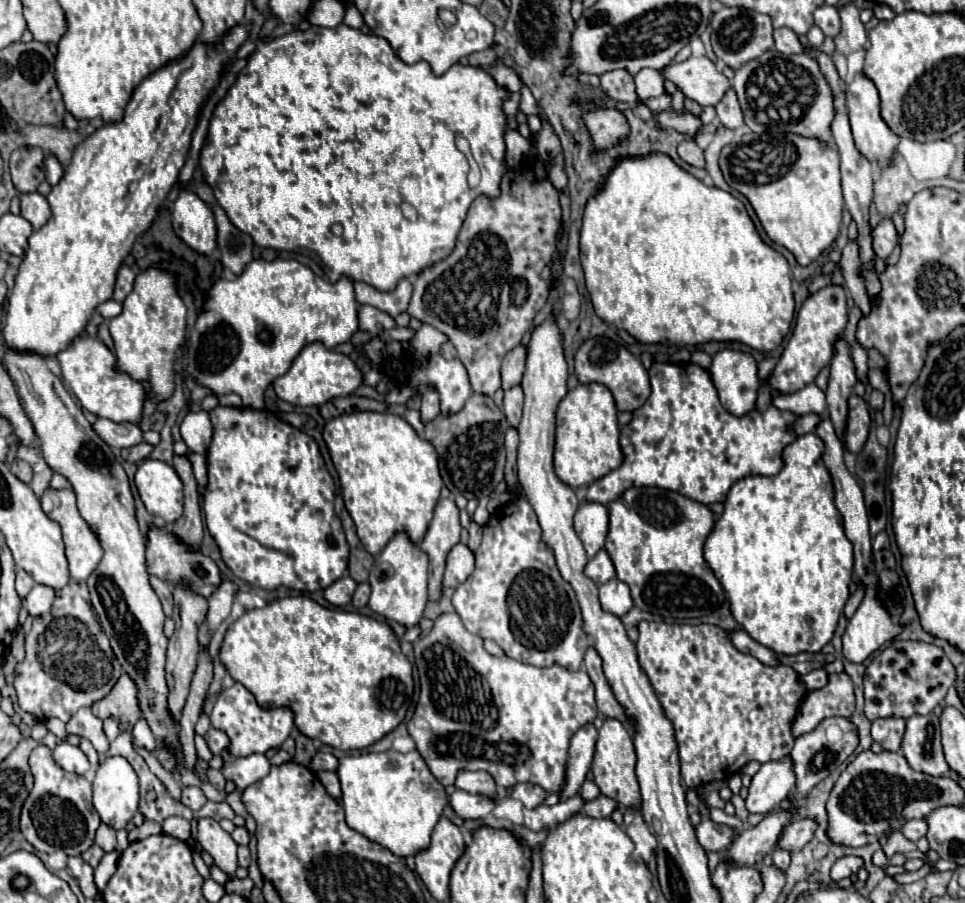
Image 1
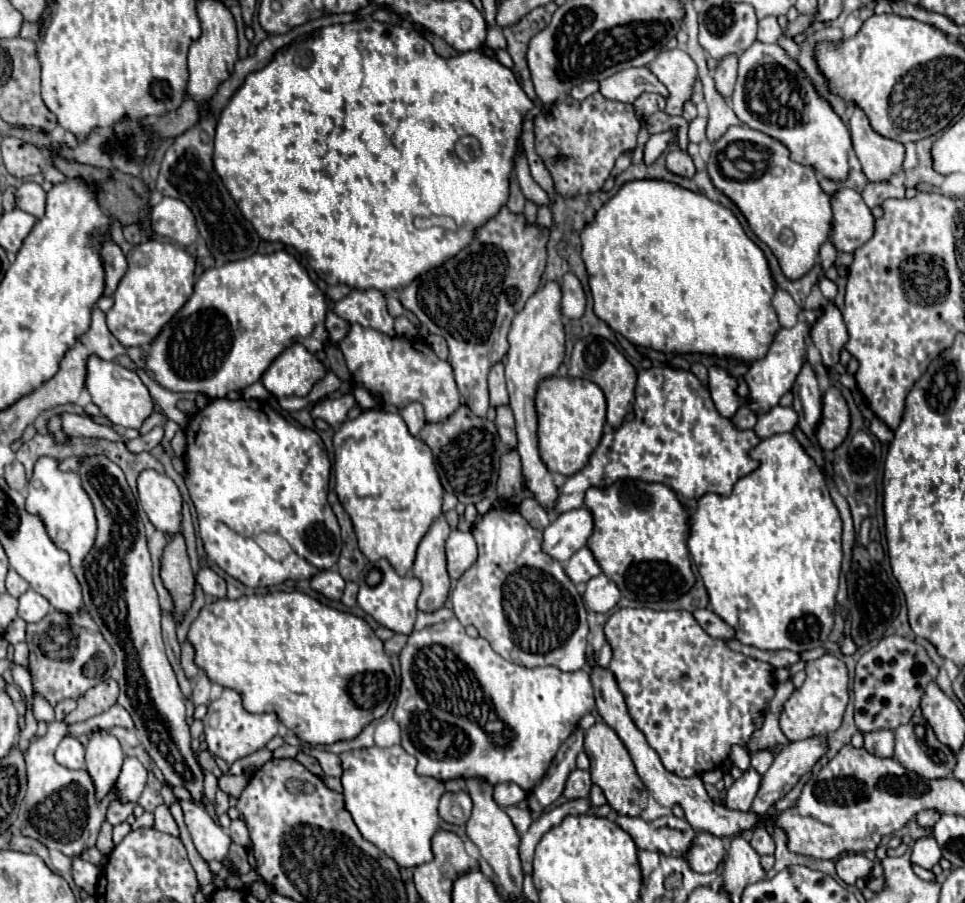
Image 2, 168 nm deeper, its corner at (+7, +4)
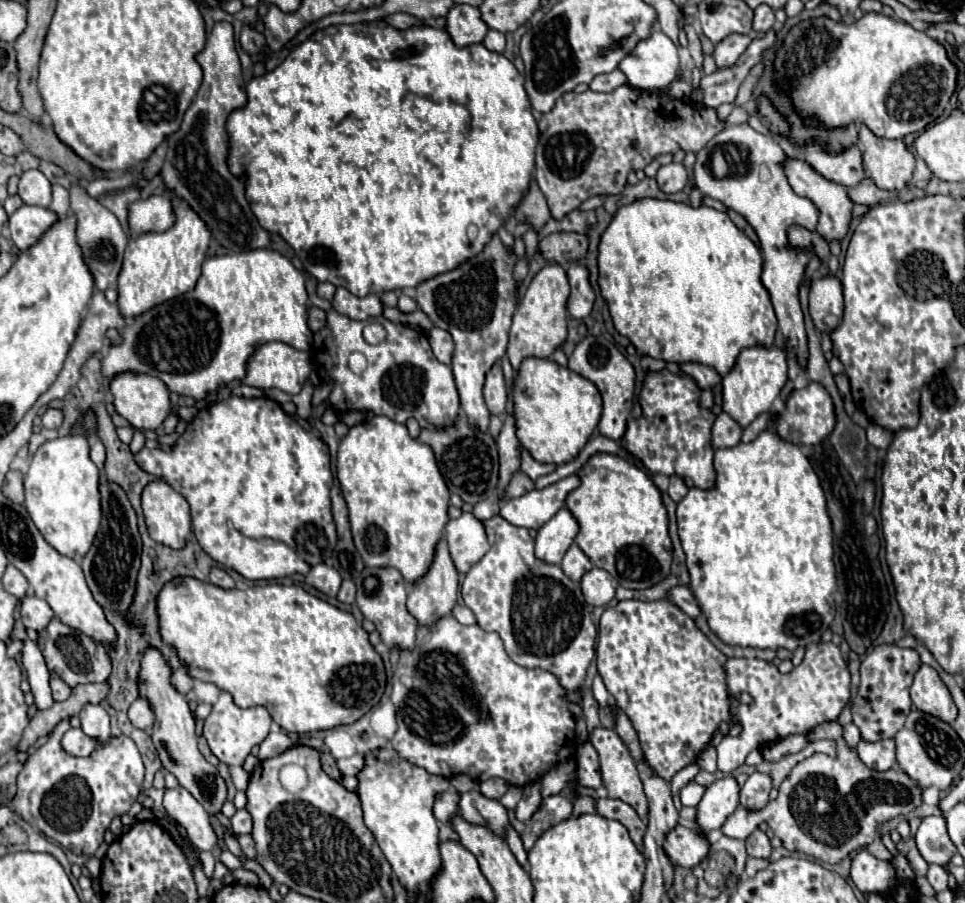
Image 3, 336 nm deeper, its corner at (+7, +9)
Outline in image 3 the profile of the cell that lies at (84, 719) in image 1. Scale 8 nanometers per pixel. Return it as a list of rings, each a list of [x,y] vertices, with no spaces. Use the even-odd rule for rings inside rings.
[[[51,678],[51,680],[49,680],[49,686],[51,686],[51,692],[53,692],[53,700],[61,702],[61,700],[67,700],[67,698],[69,698],[71,688],[69,688],[63,680],[59,680],[59,678]]]

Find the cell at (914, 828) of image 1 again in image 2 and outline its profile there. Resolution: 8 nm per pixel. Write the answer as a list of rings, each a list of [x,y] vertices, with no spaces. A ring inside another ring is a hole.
[[[921,811],[921,813],[917,813],[915,821],[917,821],[919,827],[923,827],[923,829],[931,829],[931,827],[935,825],[937,817],[939,817],[939,813],[933,813],[933,811]]]

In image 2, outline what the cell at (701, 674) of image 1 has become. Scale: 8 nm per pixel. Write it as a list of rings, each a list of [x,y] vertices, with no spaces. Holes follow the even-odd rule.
[[[619,609],[605,623],[605,635],[615,653],[609,669],[625,693],[629,713],[645,733],[647,743],[659,753],[667,771],[679,777],[703,775],[705,771],[719,769],[733,745],[741,745],[749,751],[751,735],[761,729],[775,695],[773,665],[745,657],[729,649],[723,639],[709,637],[689,611]]]

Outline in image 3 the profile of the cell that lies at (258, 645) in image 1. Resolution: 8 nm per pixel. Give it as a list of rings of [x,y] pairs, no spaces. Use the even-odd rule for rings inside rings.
[[[173,578],[169,582],[163,584],[161,592],[157,594],[157,620],[159,620],[159,634],[161,640],[171,646],[177,652],[177,658],[181,660],[181,664],[187,668],[187,674],[195,680],[201,682],[211,682],[215,684],[219,690],[225,690],[233,696],[233,702],[239,708],[251,708],[251,706],[263,706],[267,708],[267,712],[271,714],[271,718],[285,730],[285,732],[315,732],[315,730],[329,730],[341,724],[353,724],[355,720],[359,720],[365,712],[369,712],[383,696],[385,690],[385,668],[383,668],[383,660],[381,656],[373,650],[373,646],[369,644],[369,636],[367,632],[361,628],[361,624],[349,614],[343,612],[335,606],[331,606],[329,602],[305,592],[301,586],[283,586],[283,584],[265,584],[265,586],[253,586],[247,590],[225,590],[219,588],[211,582],[201,582],[197,578]]]

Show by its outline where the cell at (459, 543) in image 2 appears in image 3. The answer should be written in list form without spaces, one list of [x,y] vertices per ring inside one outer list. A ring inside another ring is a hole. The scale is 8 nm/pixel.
[[[463,512],[461,518],[449,520],[445,526],[445,540],[449,544],[453,564],[461,574],[469,572],[469,568],[489,550],[485,528],[471,512]]]

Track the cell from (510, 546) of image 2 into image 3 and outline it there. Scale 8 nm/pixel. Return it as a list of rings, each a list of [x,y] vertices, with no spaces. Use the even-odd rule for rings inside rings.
[[[493,516],[491,520],[483,522],[487,530],[487,538],[491,550],[467,572],[461,584],[461,596],[465,606],[469,606],[475,616],[477,624],[487,632],[497,632],[505,644],[505,650],[513,662],[527,668],[541,668],[557,676],[559,684],[569,692],[579,692],[585,682],[587,666],[595,656],[595,636],[597,628],[591,620],[591,612],[587,602],[583,600],[581,586],[569,580],[559,566],[545,564],[537,560],[533,554],[533,538],[527,528],[517,528],[501,516]]]

